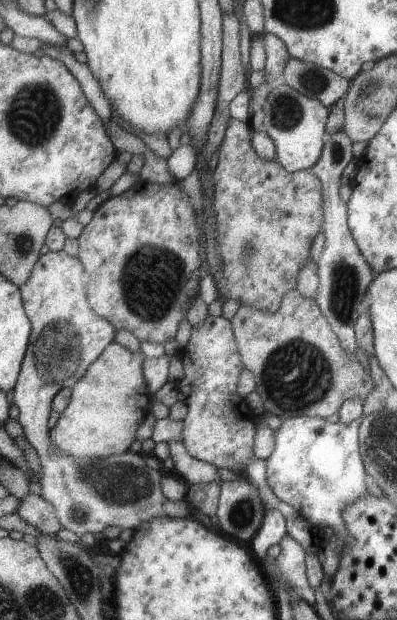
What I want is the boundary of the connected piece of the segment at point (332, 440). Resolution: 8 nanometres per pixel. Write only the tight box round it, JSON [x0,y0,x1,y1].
[266,417,371,541]

